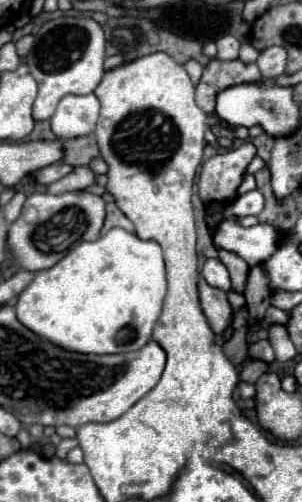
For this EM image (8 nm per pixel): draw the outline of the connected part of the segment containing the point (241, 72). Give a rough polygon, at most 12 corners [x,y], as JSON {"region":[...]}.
{"region":[[213,58],[195,88],[197,106],[213,114],[215,94],[259,82],[257,64]]}

